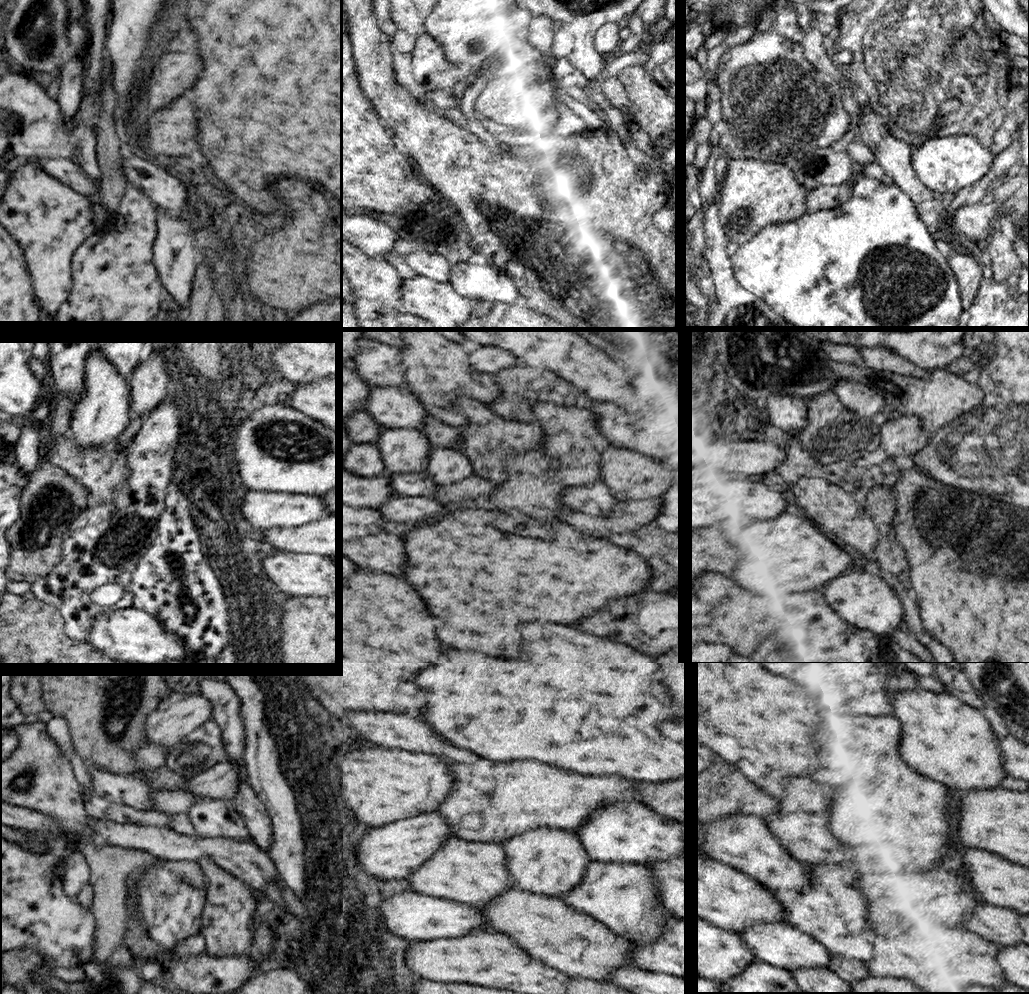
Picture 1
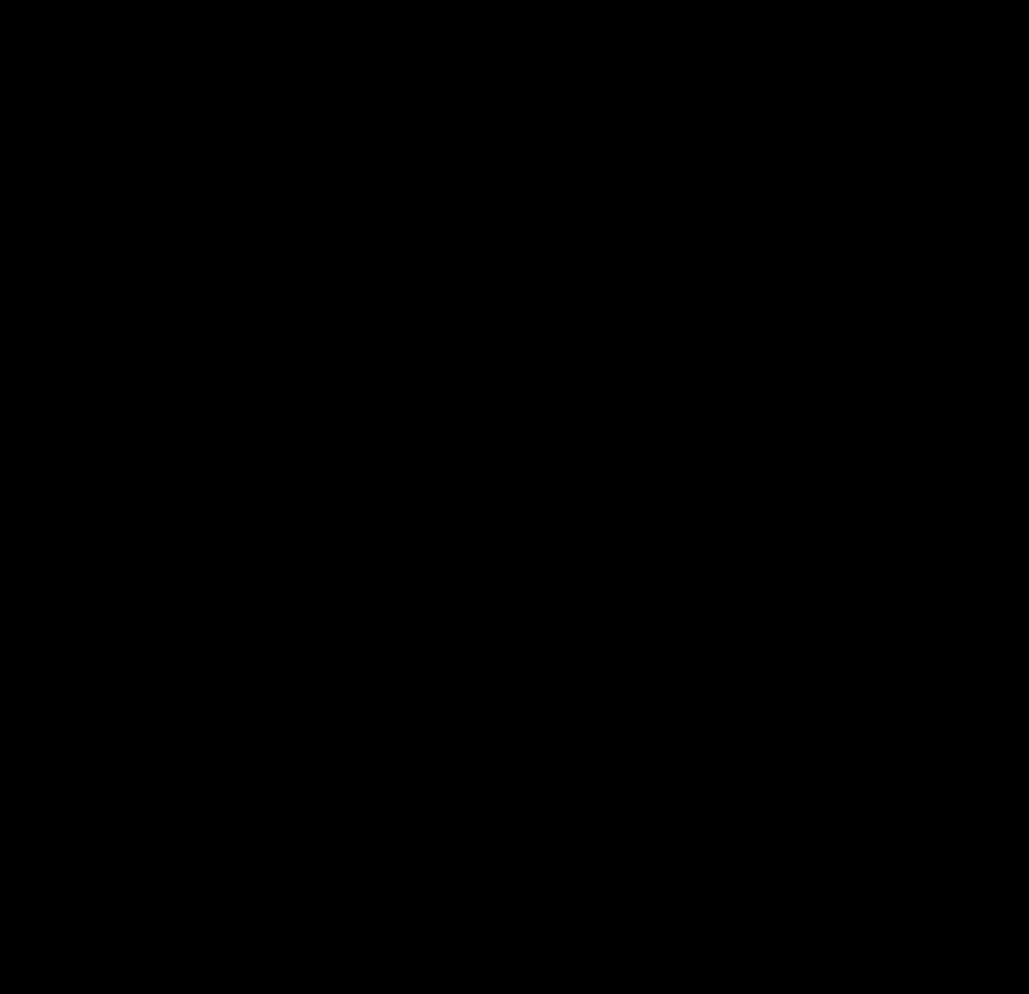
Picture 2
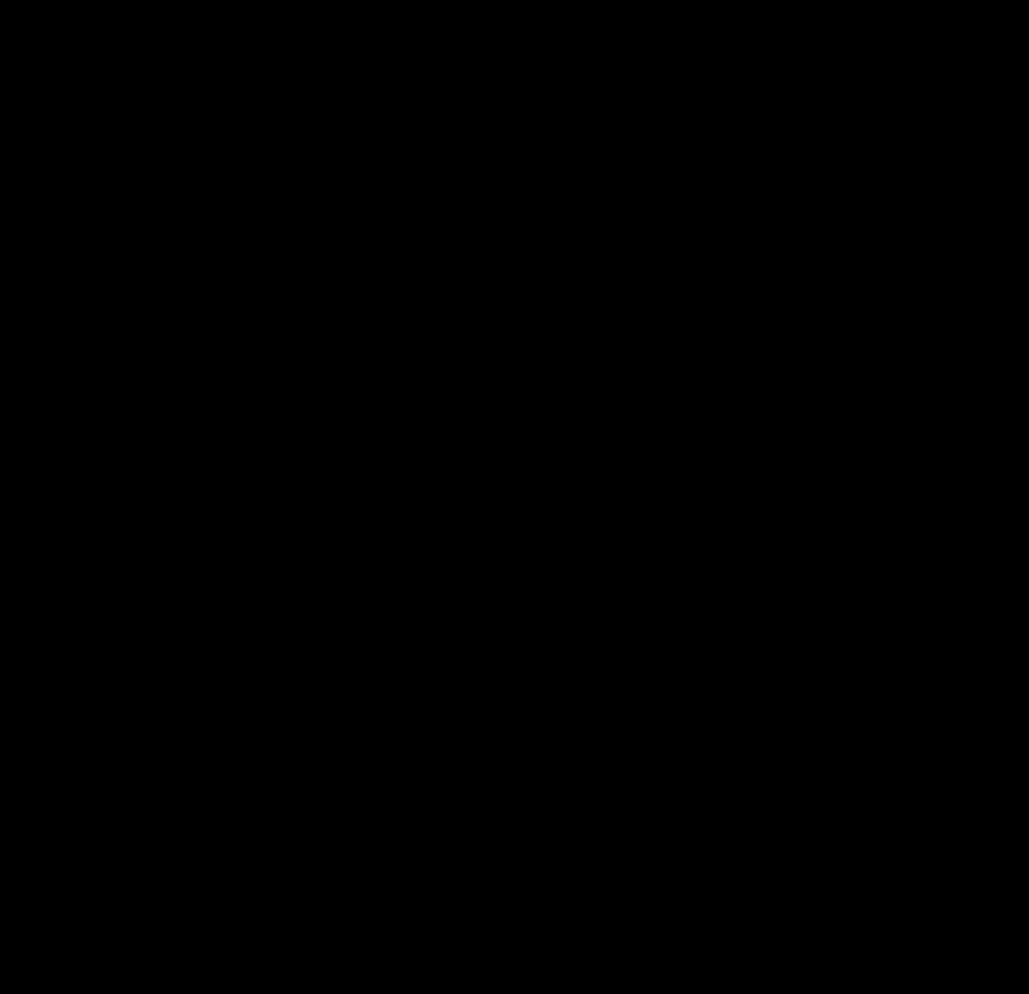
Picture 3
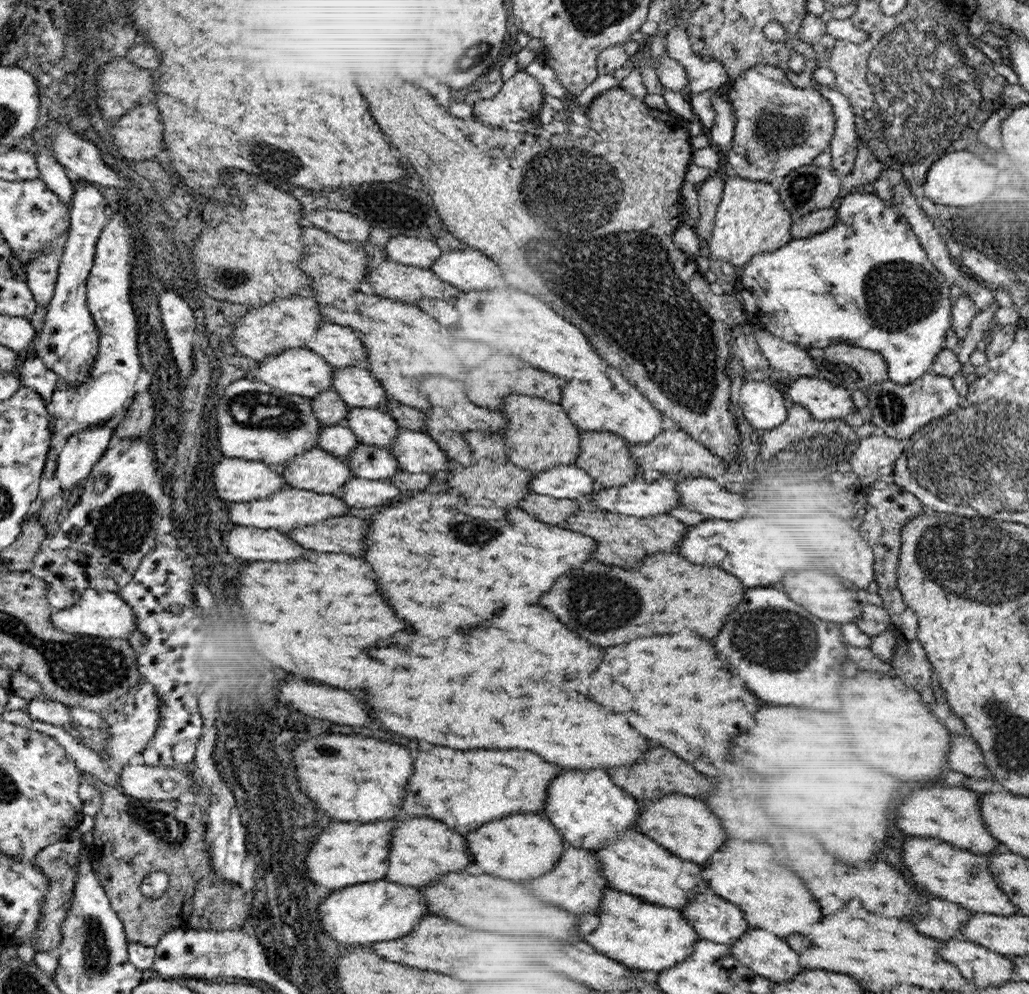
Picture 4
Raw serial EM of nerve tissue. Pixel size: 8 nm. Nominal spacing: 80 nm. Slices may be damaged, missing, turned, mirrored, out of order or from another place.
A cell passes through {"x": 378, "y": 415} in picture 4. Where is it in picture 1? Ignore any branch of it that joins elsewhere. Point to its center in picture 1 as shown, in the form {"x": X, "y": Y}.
{"x": 405, "y": 451}

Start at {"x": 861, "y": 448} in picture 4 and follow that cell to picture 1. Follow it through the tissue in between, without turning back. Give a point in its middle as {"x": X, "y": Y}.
{"x": 905, "y": 437}

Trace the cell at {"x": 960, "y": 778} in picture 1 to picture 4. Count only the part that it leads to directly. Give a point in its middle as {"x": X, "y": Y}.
{"x": 892, "y": 730}

